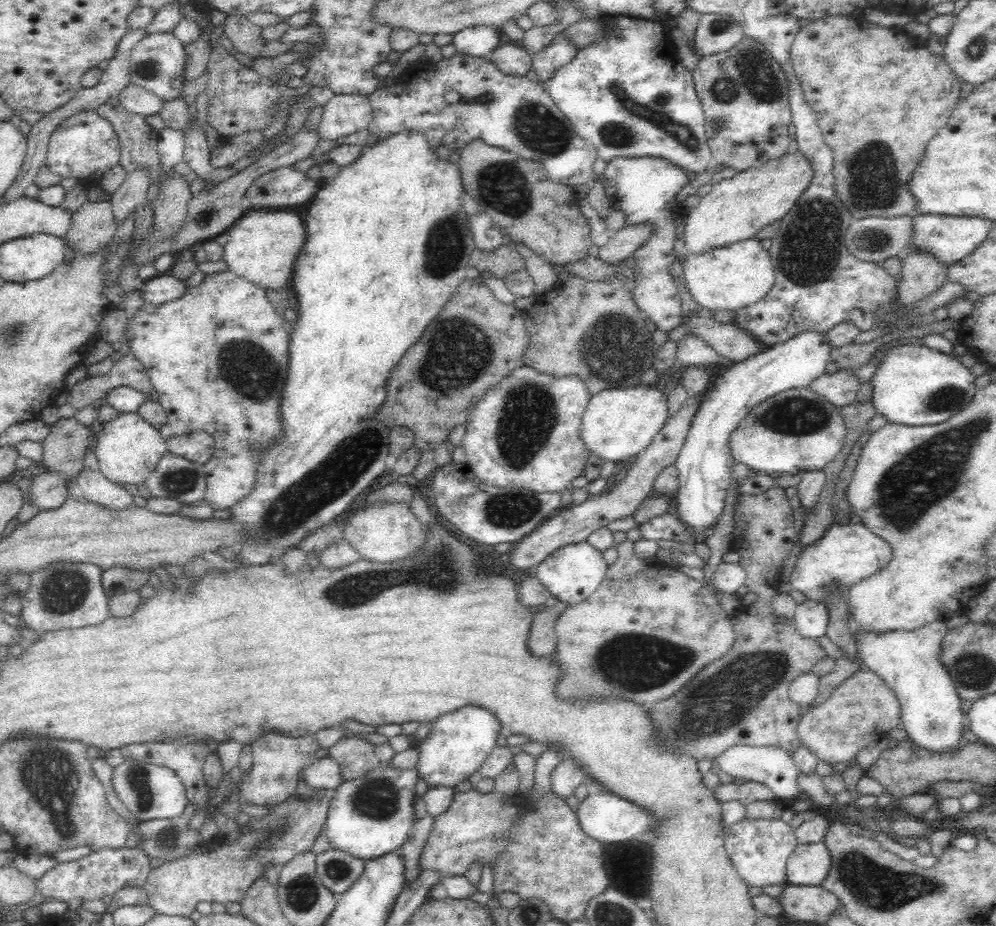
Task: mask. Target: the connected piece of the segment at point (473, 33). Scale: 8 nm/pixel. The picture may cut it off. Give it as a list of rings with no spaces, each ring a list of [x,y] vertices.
[[[470,26],[453,34],[451,44],[460,54],[468,54],[473,57],[485,57],[499,44],[506,41],[502,31],[491,26]]]

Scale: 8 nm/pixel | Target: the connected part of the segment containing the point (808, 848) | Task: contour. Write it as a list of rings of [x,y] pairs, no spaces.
[[[824,841],[798,844],[786,863],[786,880],[790,885],[818,886],[828,876],[831,854]]]

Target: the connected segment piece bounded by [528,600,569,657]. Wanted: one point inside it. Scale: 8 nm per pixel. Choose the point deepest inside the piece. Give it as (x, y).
(542, 642)

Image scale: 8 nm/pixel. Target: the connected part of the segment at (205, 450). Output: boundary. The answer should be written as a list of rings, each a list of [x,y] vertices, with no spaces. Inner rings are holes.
[[[195,431],[188,435],[166,438],[170,453],[195,463],[205,464],[215,452],[215,442],[207,432]]]

